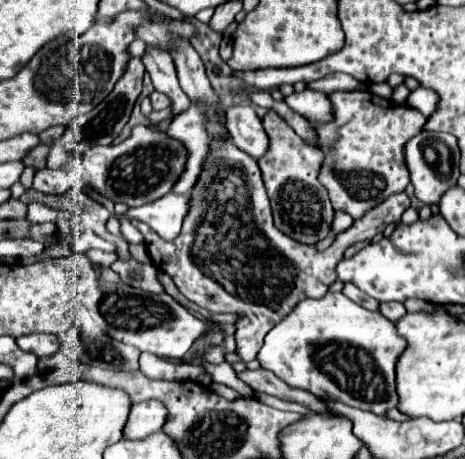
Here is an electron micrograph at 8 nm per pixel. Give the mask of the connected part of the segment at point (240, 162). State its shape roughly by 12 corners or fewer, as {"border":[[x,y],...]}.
{"border":[[214,145],[182,233],[142,221],[152,265],[256,359],[346,247],[410,207],[392,195],[316,251],[274,227],[258,163]]}

